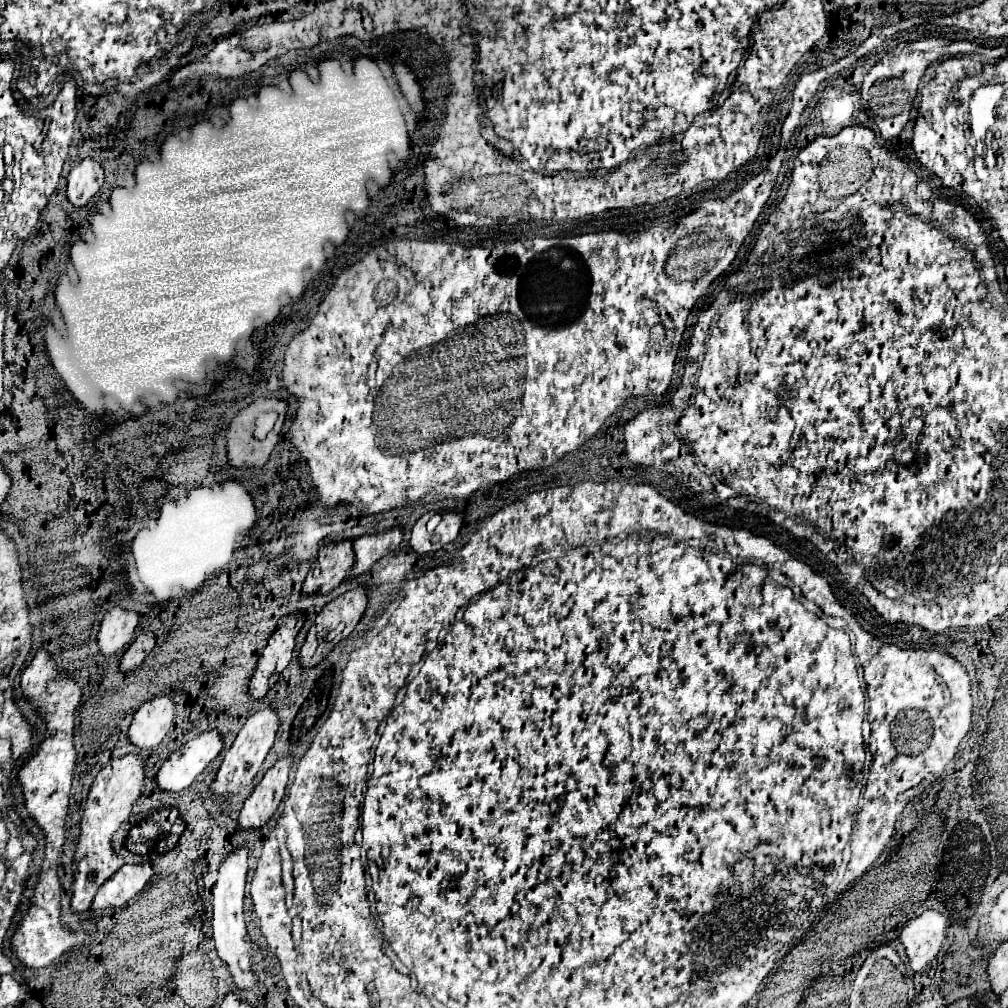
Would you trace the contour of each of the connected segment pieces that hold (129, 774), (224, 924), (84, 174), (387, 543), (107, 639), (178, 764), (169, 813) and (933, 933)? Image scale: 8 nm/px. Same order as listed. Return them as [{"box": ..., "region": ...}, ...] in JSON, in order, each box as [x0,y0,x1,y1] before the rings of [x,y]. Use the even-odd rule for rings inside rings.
[{"box":[70,756,146,912],"region":[[[124,756],[120,760],[112,760],[100,774],[94,778],[92,788],[88,792],[88,800],[84,804],[84,814],[80,820],[80,840],[74,854],[74,884],[70,888],[70,908],[72,912],[86,912],[96,896],[98,888],[120,868],[124,860],[112,850],[112,834],[120,828],[120,824],[130,816],[132,802],[140,796],[144,784],[144,768],[146,764],[138,756]]]},{"box":[212,846,258,994],"region":[[[240,846],[234,848],[218,872],[218,882],[214,886],[214,918],[212,918],[212,938],[216,944],[216,952],[220,960],[228,966],[228,972],[234,980],[234,986],[252,994],[258,994],[258,980],[254,976],[252,968],[252,956],[250,956],[250,938],[246,932],[246,924],[242,918],[242,900],[244,900],[244,886],[246,886],[246,872],[248,872],[248,848]]]},{"box":[68,158,104,206],"region":[[[92,158],[82,160],[68,174],[68,200],[74,206],[86,206],[88,200],[100,190],[102,182],[104,182],[104,168]]]},{"box":[346,528,402,580],"region":[[[392,528],[382,534],[364,534],[354,542],[354,568],[346,576],[346,580],[354,580],[366,572],[388,552],[396,550],[402,542],[402,530]]]},{"box":[98,606,140,656],"region":[[[118,606],[108,610],[98,632],[100,652],[104,656],[114,656],[116,652],[124,650],[132,642],[138,622],[140,622],[140,616],[134,612],[126,612]]]},{"box":[154,730,222,792],"region":[[[206,730],[200,736],[188,740],[182,748],[164,760],[154,776],[156,790],[180,792],[188,788],[196,776],[220,754],[222,740],[216,730]]]},{"box":[124,808,186,854],"region":[[[164,808],[164,810],[158,810],[158,814],[150,814],[140,824],[136,824],[130,830],[124,846],[126,846],[126,850],[130,850],[134,854],[152,854],[152,852],[164,854],[176,846],[184,828],[186,828],[186,824],[180,818],[178,810]],[[158,836],[164,836],[164,842],[160,842],[160,846],[154,848],[152,842]]]},{"box":[898,910,946,970],"region":[[[926,910],[902,926],[898,938],[906,950],[912,970],[922,970],[936,958],[944,942],[944,928],[946,918],[936,910]]]}]

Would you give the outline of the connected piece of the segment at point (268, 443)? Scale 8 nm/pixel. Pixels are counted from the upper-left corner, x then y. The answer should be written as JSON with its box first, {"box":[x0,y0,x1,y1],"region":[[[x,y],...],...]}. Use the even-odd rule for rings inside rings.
{"box":[226,398,288,468],"region":[[[260,398],[242,408],[236,418],[228,426],[226,434],[226,450],[228,450],[228,464],[234,468],[260,468],[270,458],[270,452],[274,450],[278,436],[282,432],[284,416],[286,416],[288,404],[272,398]],[[264,412],[278,412],[278,420],[274,428],[270,430],[268,438],[258,442],[252,436],[254,420],[258,414]]]}

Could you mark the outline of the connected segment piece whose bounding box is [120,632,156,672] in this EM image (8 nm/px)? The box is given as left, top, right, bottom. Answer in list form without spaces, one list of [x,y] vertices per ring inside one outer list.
[[[152,632],[138,634],[138,638],[122,654],[122,658],[120,658],[120,670],[122,672],[126,672],[126,670],[130,672],[130,670],[138,668],[144,662],[144,658],[152,652],[154,646],[156,646],[156,640],[154,640],[154,634]]]

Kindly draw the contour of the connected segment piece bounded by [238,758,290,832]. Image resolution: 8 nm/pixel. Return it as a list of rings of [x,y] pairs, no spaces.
[[[284,758],[270,768],[262,782],[254,788],[250,798],[244,802],[244,808],[238,818],[238,828],[244,830],[262,830],[268,820],[276,814],[278,804],[284,798],[286,782],[290,774],[290,758]]]

